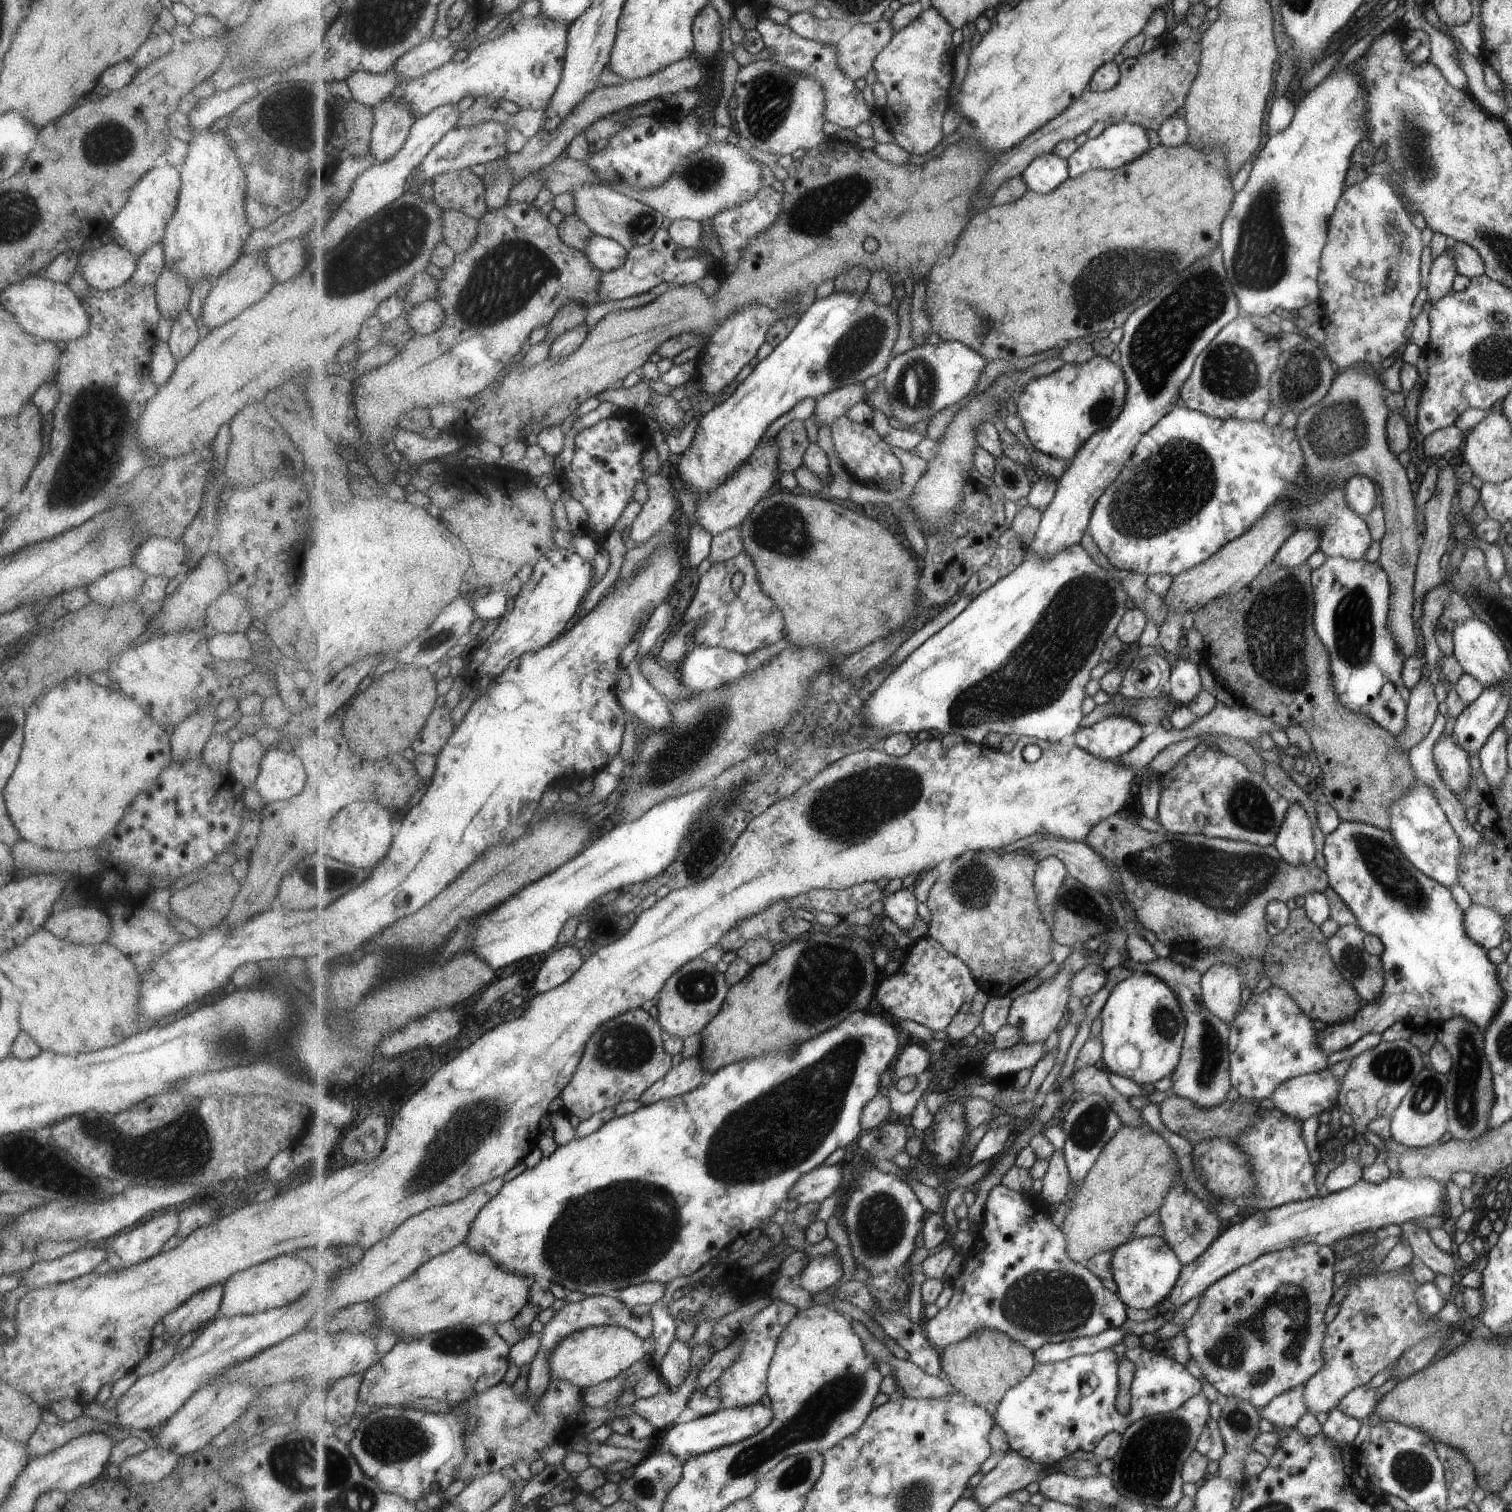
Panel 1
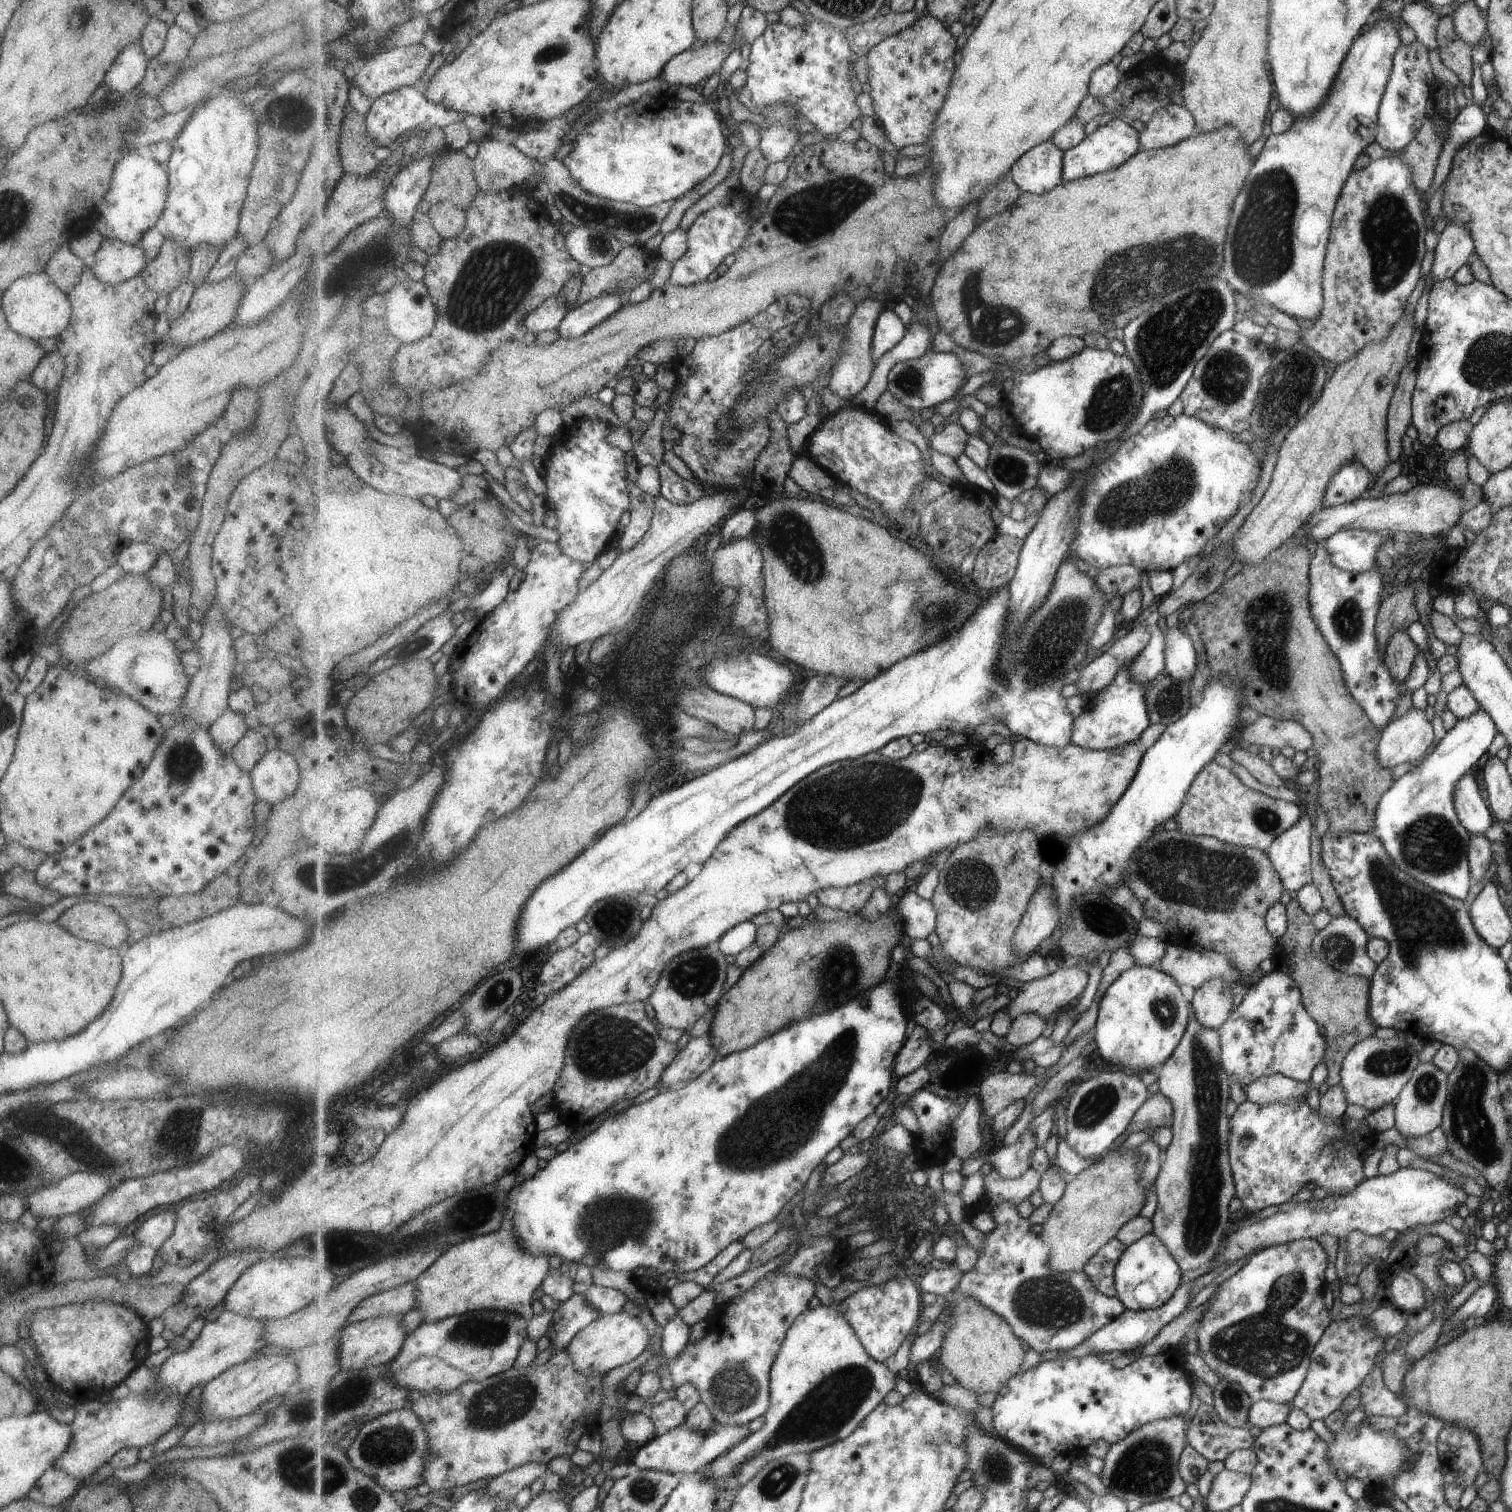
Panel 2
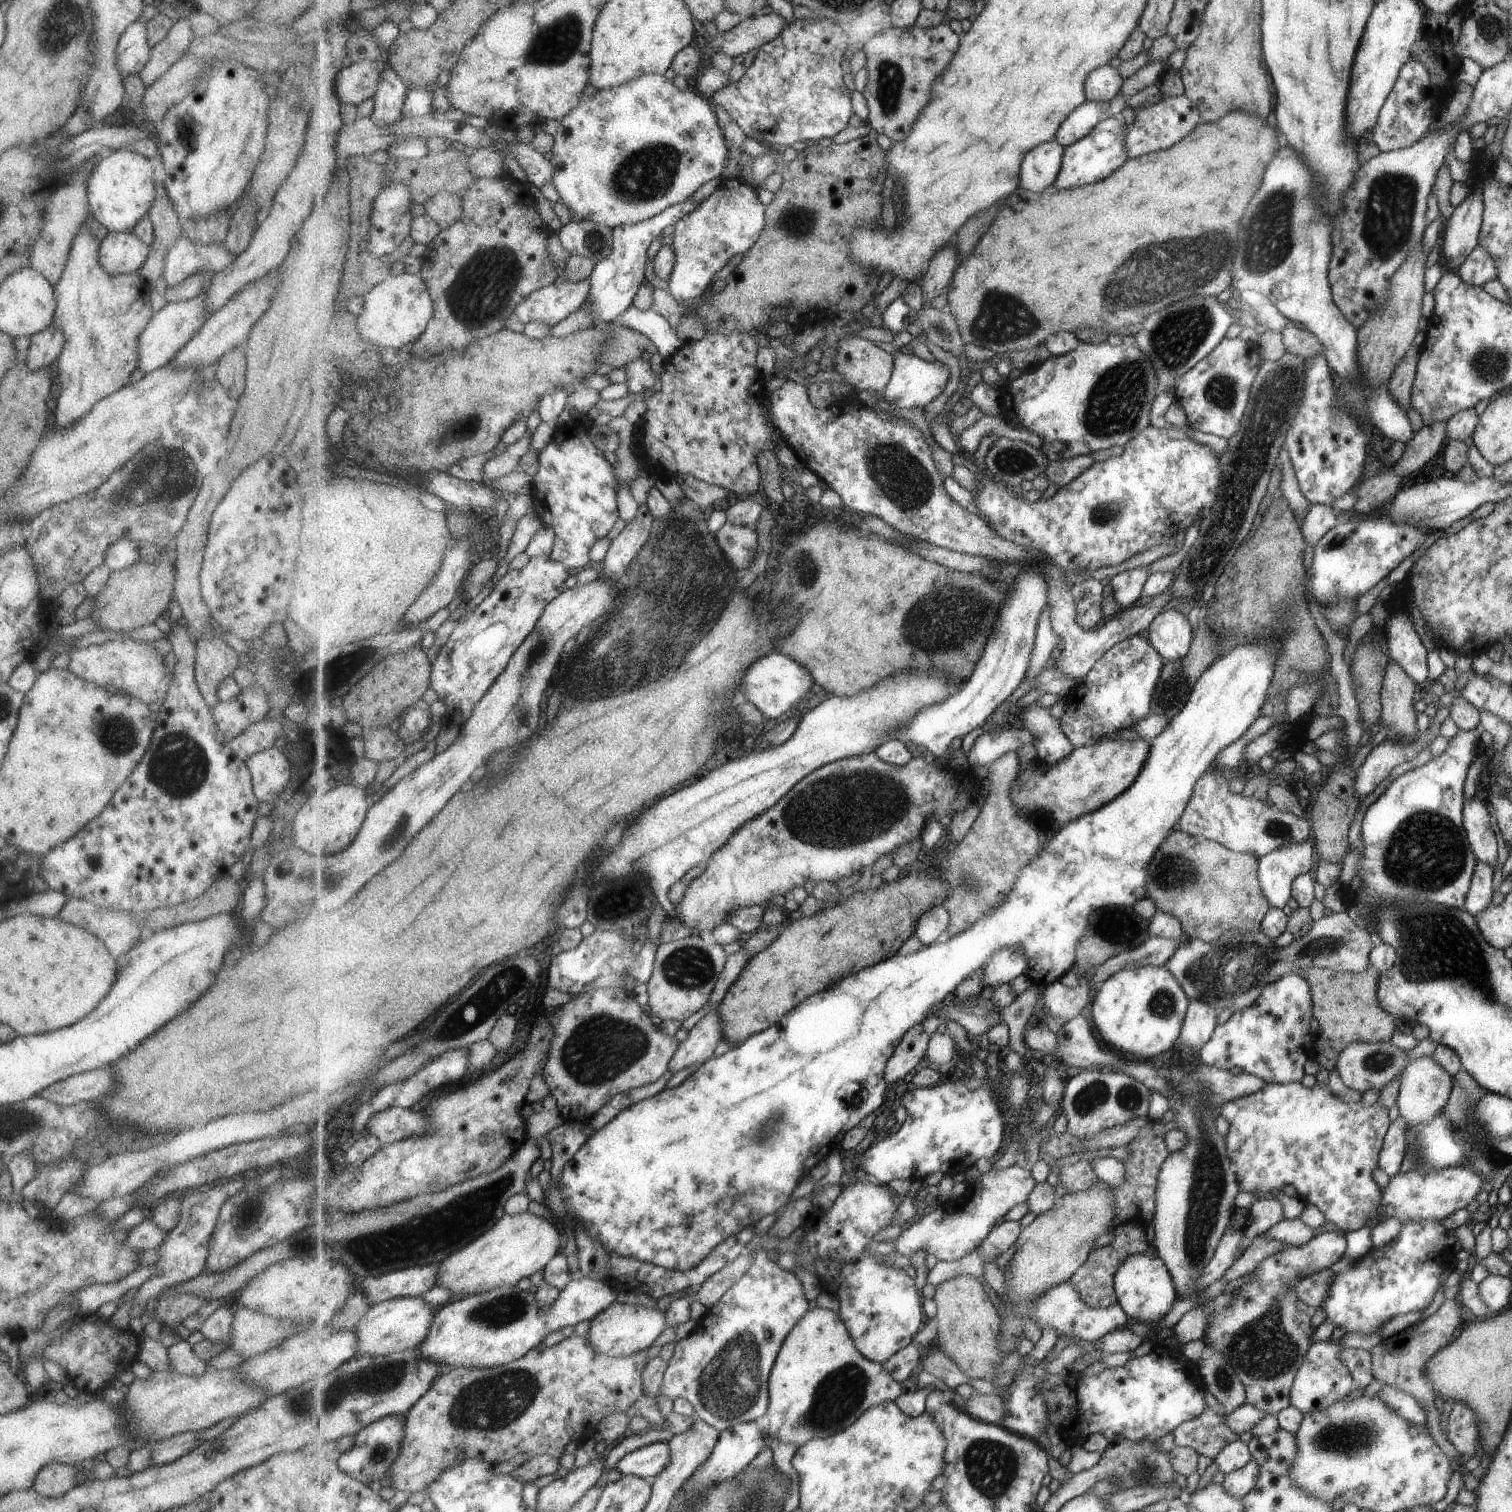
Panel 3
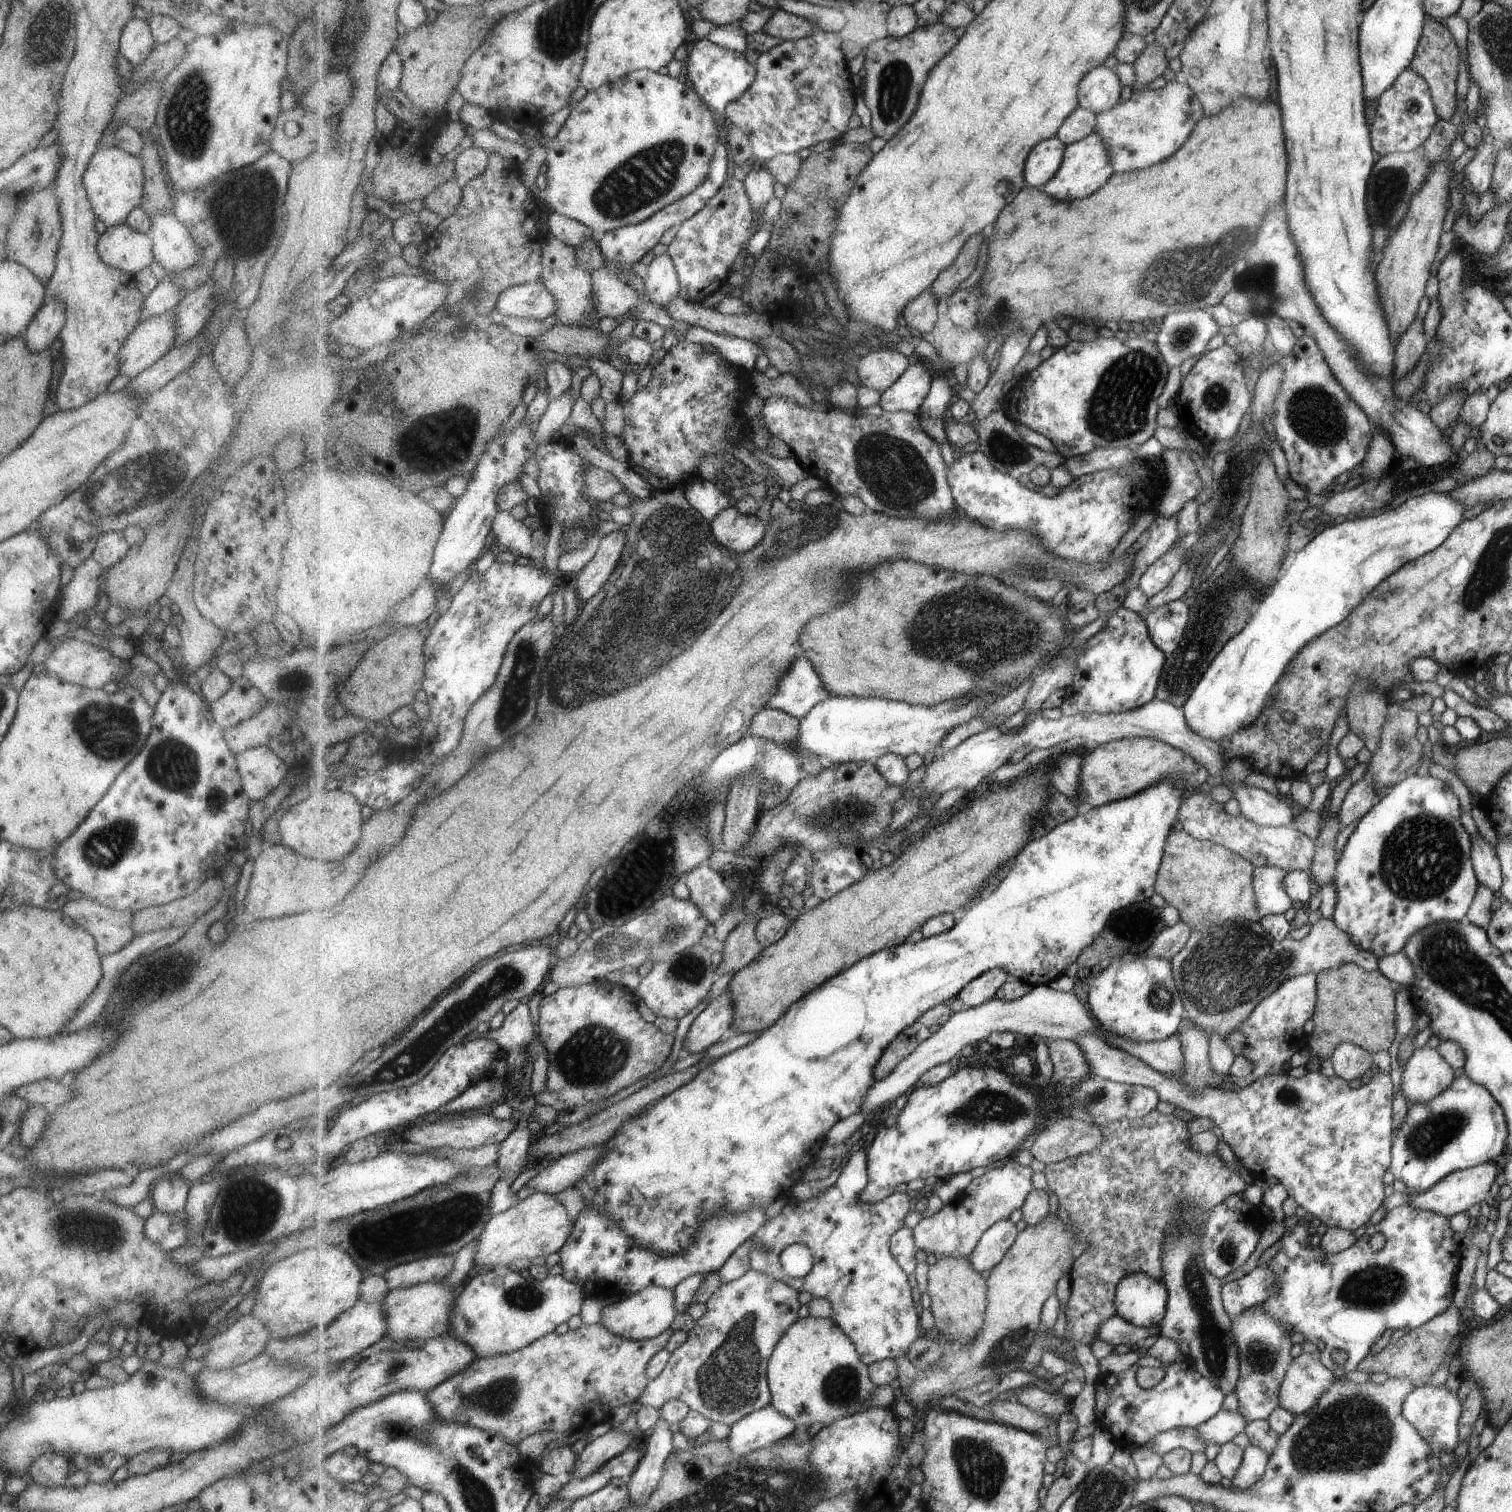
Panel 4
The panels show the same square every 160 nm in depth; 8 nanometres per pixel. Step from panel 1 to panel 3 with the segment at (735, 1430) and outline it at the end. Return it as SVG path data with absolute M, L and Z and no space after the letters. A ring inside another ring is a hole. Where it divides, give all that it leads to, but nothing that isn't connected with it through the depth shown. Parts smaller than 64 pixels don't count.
M659 1442L625 1454L617 1461L615 1468L625 1476L656 1478L667 1469L669 1462L671 1462L669 1442Z

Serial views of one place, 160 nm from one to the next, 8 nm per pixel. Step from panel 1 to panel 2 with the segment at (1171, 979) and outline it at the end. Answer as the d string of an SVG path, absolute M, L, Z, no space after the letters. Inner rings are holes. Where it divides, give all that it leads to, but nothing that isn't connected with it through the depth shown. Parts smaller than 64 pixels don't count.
M1190 1014L1185 1035L1175 1048L1173 1055L1156 1070L1159 1093L1171 1104L1171 1140L1162 1151L1159 1171L1154 1180L1154 1191L1157 1195L1157 1208L1151 1216L1152 1234L1165 1246L1170 1256L1177 1262L1182 1273L1197 1269L1214 1258L1221 1244L1221 1236L1229 1226L1227 1204L1233 1198L1233 1170L1229 1160L1229 1120L1225 1108L1230 1093L1230 1082L1227 1079L1221 1062L1219 1062L1219 1037L1217 1030L1201 1026L1195 1016Z

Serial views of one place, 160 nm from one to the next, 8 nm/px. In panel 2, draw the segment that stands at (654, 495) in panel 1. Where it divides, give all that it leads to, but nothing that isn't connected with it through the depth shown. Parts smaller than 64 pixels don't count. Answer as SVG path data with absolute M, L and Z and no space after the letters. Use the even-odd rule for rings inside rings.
M627 483L630 490L630 499L632 508L630 510L632 517L630 523L626 526L624 533L616 538L619 544L619 551L627 552L641 542L643 536L649 532L655 513L656 496L641 490L637 484Z

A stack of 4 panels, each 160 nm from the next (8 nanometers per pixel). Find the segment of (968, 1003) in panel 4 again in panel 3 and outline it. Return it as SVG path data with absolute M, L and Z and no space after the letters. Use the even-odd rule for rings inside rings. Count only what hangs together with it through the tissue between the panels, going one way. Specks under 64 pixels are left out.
M1003 948L984 967L983 988L987 987L995 991L997 987L1024 975L1026 969L1027 960L1021 950L1017 950L1017 948L1005 950Z

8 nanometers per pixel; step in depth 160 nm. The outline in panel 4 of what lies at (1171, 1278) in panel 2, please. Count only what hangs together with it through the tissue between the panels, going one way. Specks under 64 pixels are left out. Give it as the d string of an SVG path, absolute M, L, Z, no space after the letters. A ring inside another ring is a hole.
M1138 1272L1123 1276L1116 1293L1115 1306L1122 1320L1135 1327L1149 1328L1162 1323L1166 1303L1165 1285Z

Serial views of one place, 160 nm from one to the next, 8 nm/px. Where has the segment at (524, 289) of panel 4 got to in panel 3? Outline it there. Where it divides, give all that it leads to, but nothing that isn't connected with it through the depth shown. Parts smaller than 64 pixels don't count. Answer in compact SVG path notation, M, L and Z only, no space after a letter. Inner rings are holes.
M591 277L578 283L561 278L559 282L540 288L522 300L514 314L524 325L540 321L554 327L584 305L591 289Z

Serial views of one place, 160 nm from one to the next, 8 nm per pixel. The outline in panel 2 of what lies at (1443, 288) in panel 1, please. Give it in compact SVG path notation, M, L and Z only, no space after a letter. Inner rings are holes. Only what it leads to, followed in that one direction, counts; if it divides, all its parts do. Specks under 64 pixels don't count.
M1449 222L1439 235L1433 252L1429 283L1451 279L1455 270L1469 262L1474 253L1473 238L1463 222Z

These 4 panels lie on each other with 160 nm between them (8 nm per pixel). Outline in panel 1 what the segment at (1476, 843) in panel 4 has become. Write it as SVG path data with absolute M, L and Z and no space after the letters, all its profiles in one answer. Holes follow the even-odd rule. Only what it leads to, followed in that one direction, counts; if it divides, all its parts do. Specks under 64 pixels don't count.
M1451 733L1437 737L1432 746L1432 757L1446 787L1454 795L1463 792L1470 777L1468 754L1460 749Z

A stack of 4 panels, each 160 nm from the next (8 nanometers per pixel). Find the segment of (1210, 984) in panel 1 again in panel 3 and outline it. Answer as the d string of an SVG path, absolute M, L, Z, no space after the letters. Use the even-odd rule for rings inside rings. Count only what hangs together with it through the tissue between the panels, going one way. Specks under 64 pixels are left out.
M1201 1000L1189 1002L1176 1045L1184 1053L1197 1054L1199 1048L1210 1040L1219 1011Z

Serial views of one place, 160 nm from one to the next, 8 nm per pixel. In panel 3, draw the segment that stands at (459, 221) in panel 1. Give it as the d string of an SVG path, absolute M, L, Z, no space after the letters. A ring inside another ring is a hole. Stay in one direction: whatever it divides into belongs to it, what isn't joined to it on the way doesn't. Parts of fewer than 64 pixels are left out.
M441 191L426 202L426 214L436 220L442 229L448 229L461 218L463 214L462 204L460 195Z

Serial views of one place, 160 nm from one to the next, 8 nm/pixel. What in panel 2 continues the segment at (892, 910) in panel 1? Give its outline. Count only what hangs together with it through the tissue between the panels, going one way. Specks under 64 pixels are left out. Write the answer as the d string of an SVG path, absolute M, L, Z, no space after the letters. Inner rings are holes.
M907 891L896 908L903 914L906 935L913 941L926 939L936 932L938 913L932 900L922 898L916 891Z

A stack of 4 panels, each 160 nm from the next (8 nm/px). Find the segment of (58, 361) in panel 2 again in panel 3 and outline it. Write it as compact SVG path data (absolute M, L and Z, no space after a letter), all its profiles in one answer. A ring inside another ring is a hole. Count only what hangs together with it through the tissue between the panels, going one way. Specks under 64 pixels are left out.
M53 322L45 330L31 334L29 348L23 354L27 368L31 372L35 372L39 368L51 370L63 350L63 344L63 330L55 328Z

